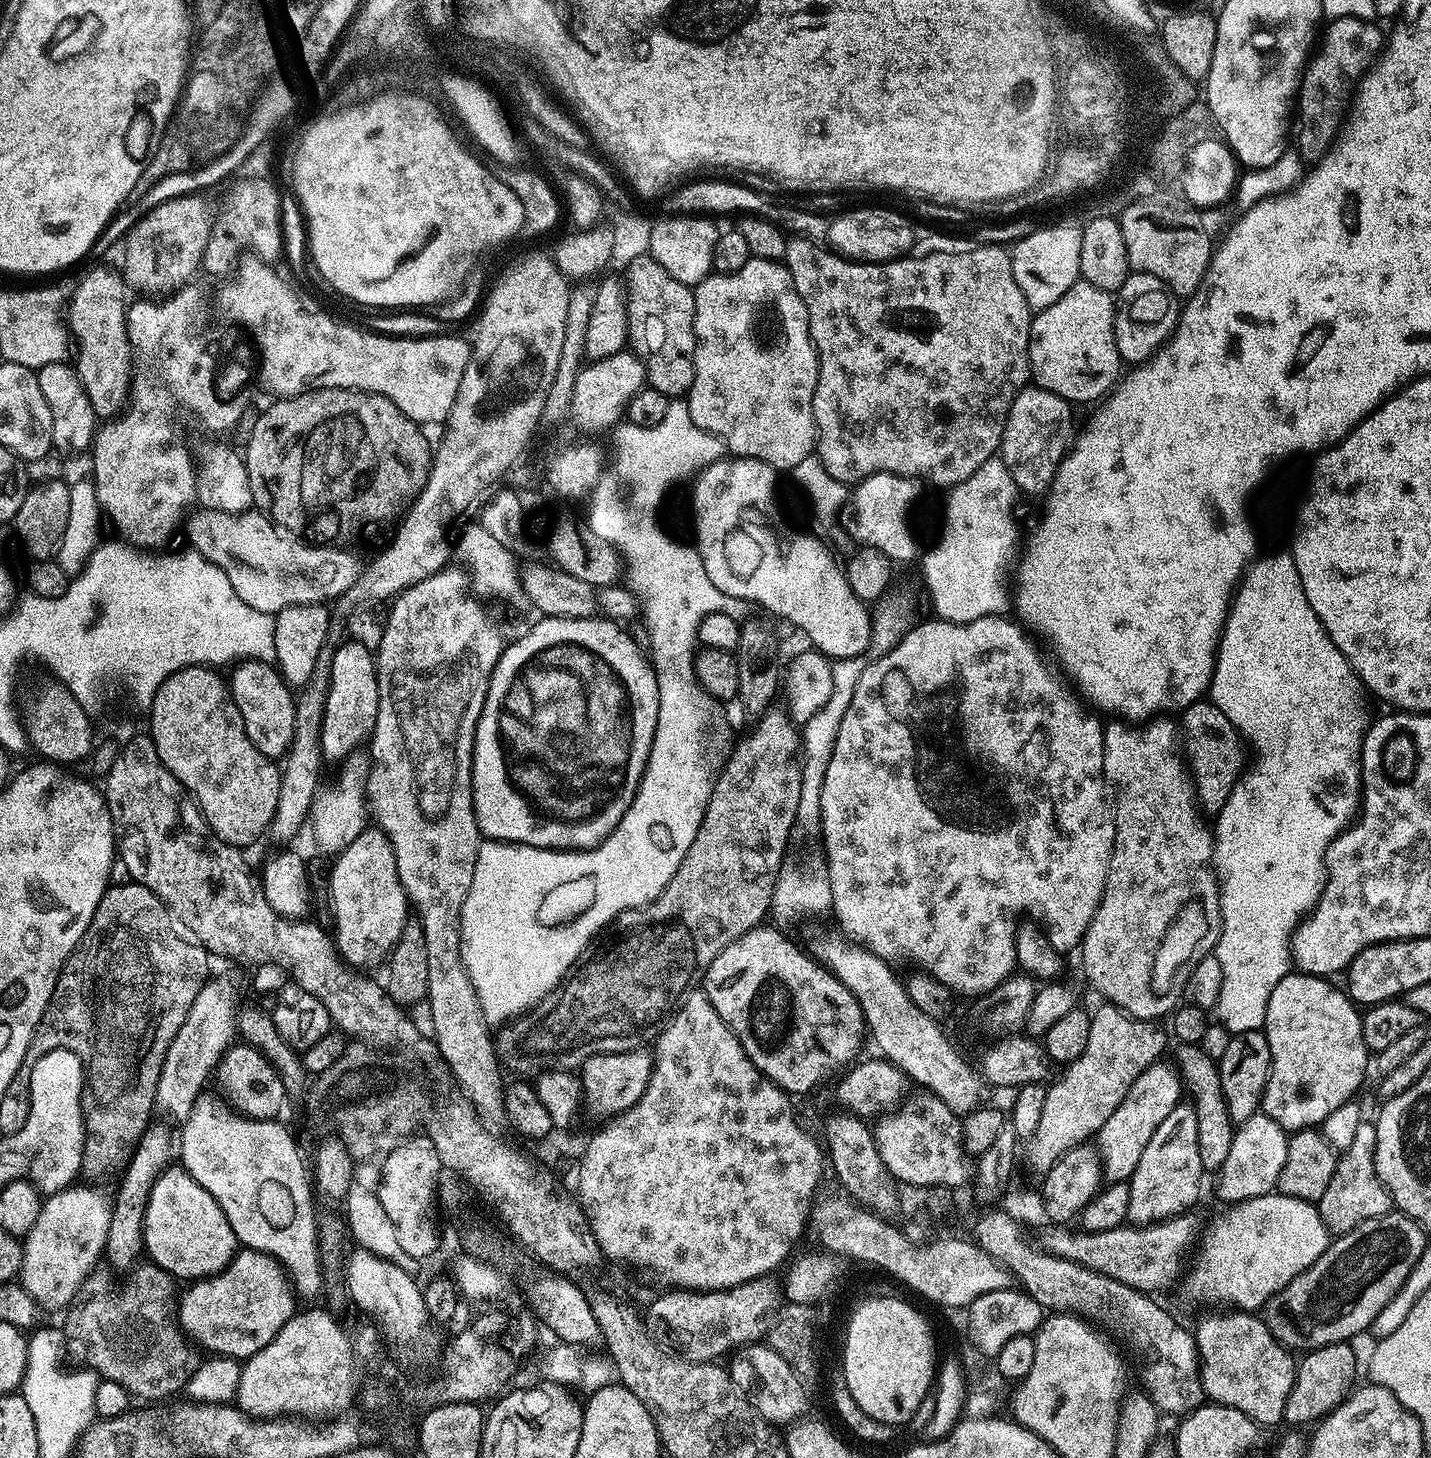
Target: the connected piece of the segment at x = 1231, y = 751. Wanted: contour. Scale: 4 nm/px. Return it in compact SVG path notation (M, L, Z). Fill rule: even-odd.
M1208 698L1194 701L1189 708L1179 713L1178 732L1182 737L1182 756L1186 761L1186 772L1199 807L1203 811L1205 808L1209 814L1220 812L1246 766L1246 750L1240 733L1232 725L1230 718L1226 718L1226 714L1222 714L1222 710L1218 710L1218 706Z

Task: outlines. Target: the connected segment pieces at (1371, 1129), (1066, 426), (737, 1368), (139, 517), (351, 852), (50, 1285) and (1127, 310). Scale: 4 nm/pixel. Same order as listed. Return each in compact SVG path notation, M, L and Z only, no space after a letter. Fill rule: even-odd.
M1361 1122L1351 1146L1339 1153L1334 1166L1334 1178L1330 1178L1330 1186L1326 1186L1326 1194L1318 1201L1320 1217L1329 1233L1349 1232L1358 1222L1366 1222L1366 1218L1378 1218L1382 1214L1393 1211L1394 1205L1384 1183L1378 1178L1374 1166L1376 1153L1376 1126L1372 1122Z
M1035 386L1024 388L1014 398L998 455L1006 470L1010 470L1010 478L1014 478L1021 493L1029 492L1037 497L1047 493L1060 461L1074 440L1072 408L1073 405L1058 394L1050 394L1050 390Z
M757 1342L747 1345L731 1357L730 1371L732 1381L740 1392L746 1393L758 1410L758 1414L773 1426L791 1425L805 1415L808 1408L808 1392L804 1389L805 1381L791 1368L780 1354L767 1343ZM804 1412L804 1413L803 1413Z
M121 415L97 431L90 452L91 475L94 477L96 497L103 515L112 519L113 526L124 535L121 537L127 543L145 550L156 550L167 545L164 543L167 542L168 535L185 515L184 507L188 504L188 496L190 500L190 489L193 487L194 460L191 455L188 457L188 448L180 441L173 426L172 420L156 420L156 416L128 416L126 420Z
M379 826L365 828L335 860L328 886L330 905L336 915L336 947L345 964L364 966L360 964L370 963L380 948L390 950L398 942L402 926L410 919L410 901L398 876L392 842Z
M69 1186L53 1192L40 1205L38 1222L23 1237L24 1253L19 1283L41 1309L56 1312L64 1308L80 1292L92 1267L104 1256L106 1230L110 1226L112 1206L92 1188Z
M1129 271L1126 282L1114 300L1116 306L1116 345L1121 361L1135 366L1150 359L1176 329L1181 305L1177 297L1154 274Z

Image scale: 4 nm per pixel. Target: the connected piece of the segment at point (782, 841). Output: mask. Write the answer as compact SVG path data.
M769 710L755 721L749 736L744 736L727 753L722 767L719 769L716 783L712 785L710 802L706 806L706 814L698 826L698 834L694 834L694 842L690 842L690 850L686 850L686 858L674 870L674 878L670 878L668 886L662 890L658 898L651 900L649 904L643 904L640 908L631 908L615 916L609 924L604 927L586 946L586 950L568 970L568 975L560 981L560 984L546 998L542 998L534 1007L528 1009L522 1016L516 1017L507 1026L499 1029L494 1043L499 1059L505 1065L508 1064L516 1071L516 1074L535 1073L537 1070L576 1070L584 1065L586 1058L603 1052L632 1052L635 1048L647 1045L657 1035L659 1025L677 1007L678 1001L693 987L692 979L697 979L698 973L710 966L714 958L718 958L720 951L730 942L742 938L750 930L761 927L765 923L764 915L769 915L772 907L772 895L778 883L776 875L784 864L784 851L788 848L788 832L796 826L796 815L798 814L798 797L802 794L802 774L800 765L802 763L802 736L797 725L793 724L785 711Z

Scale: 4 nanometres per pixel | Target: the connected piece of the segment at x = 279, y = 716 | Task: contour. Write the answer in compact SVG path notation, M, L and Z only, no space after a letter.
M240 662L231 669L230 687L250 742L269 760L276 762L287 756L294 738L296 696L285 684L283 676L268 662Z

